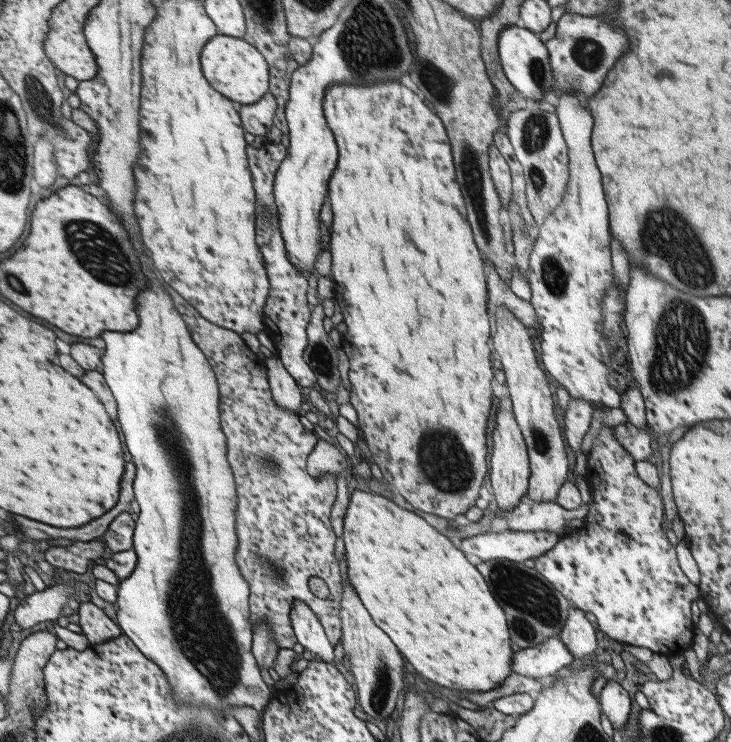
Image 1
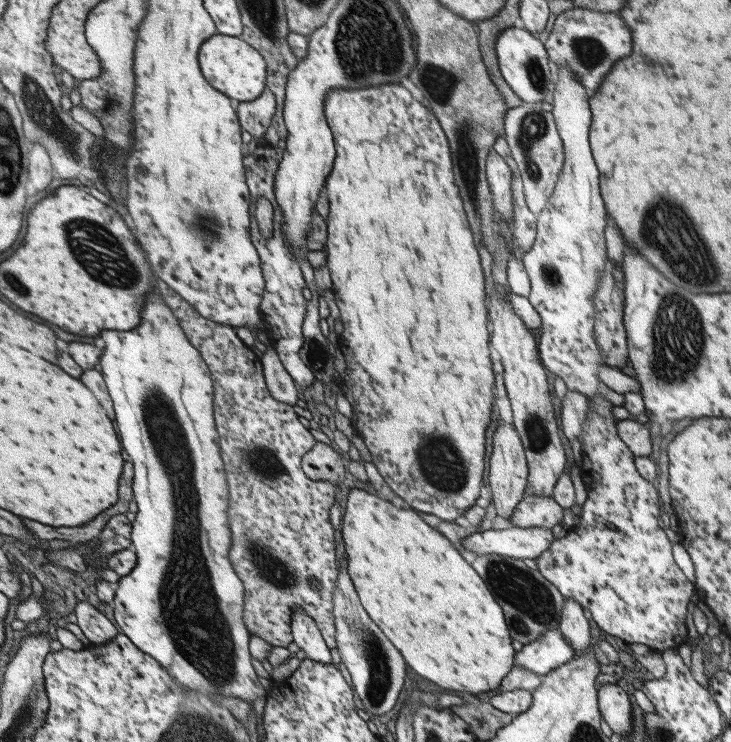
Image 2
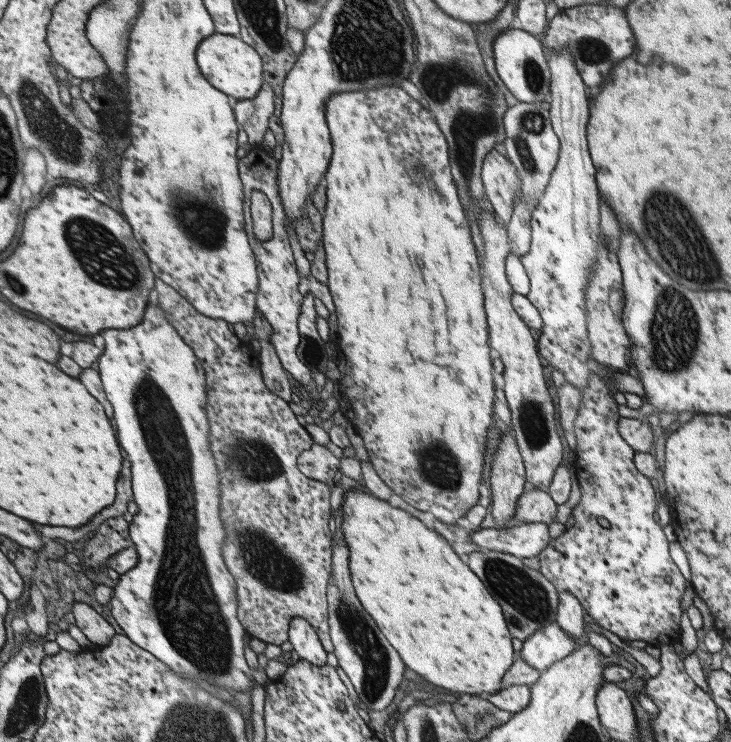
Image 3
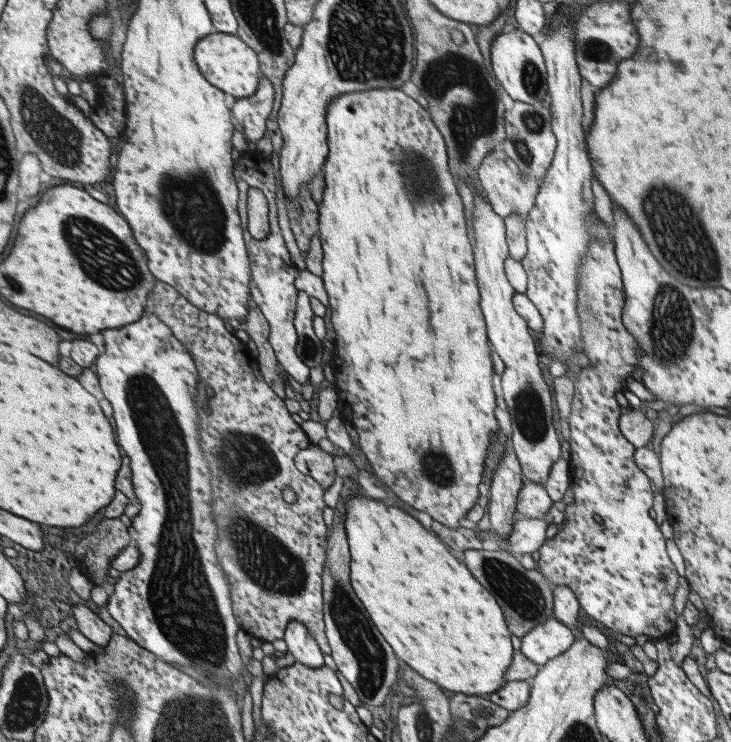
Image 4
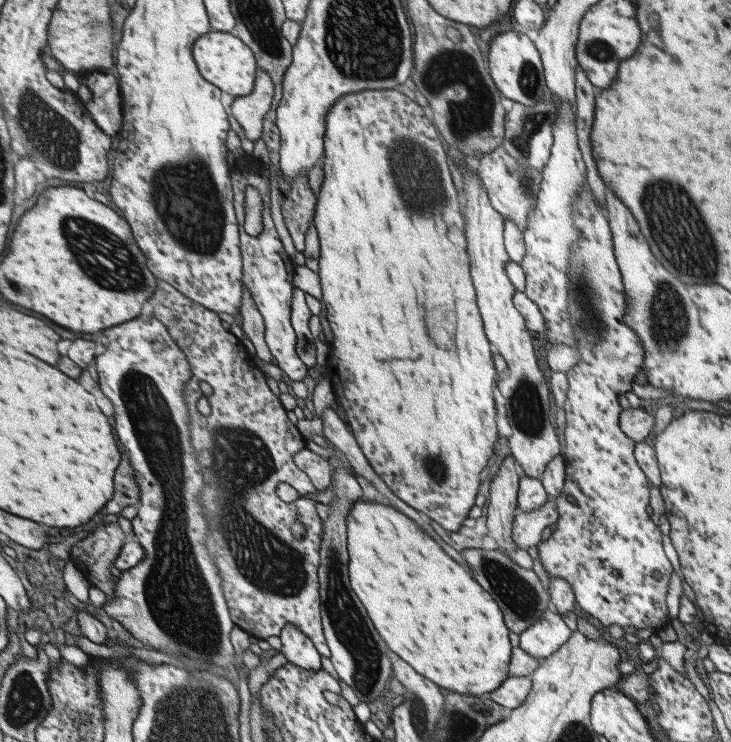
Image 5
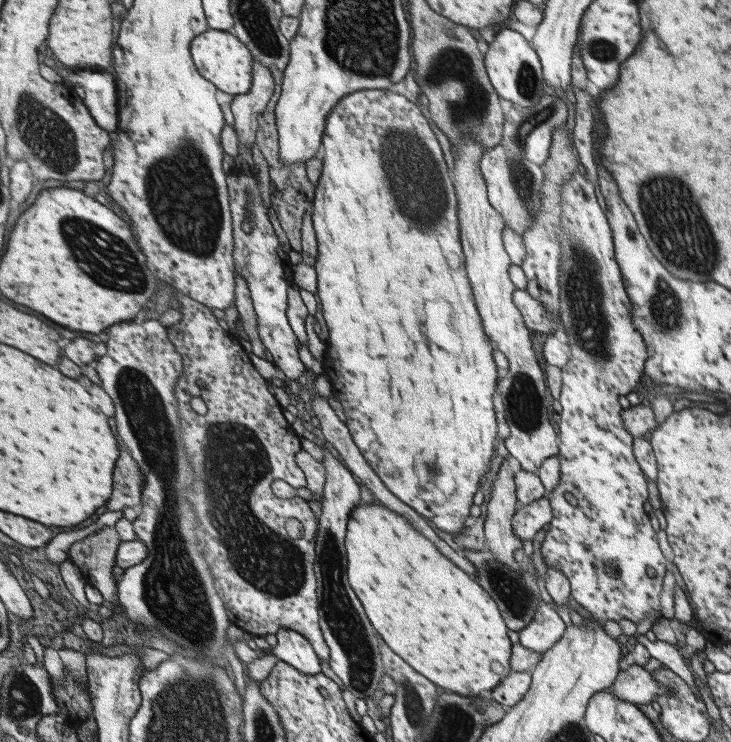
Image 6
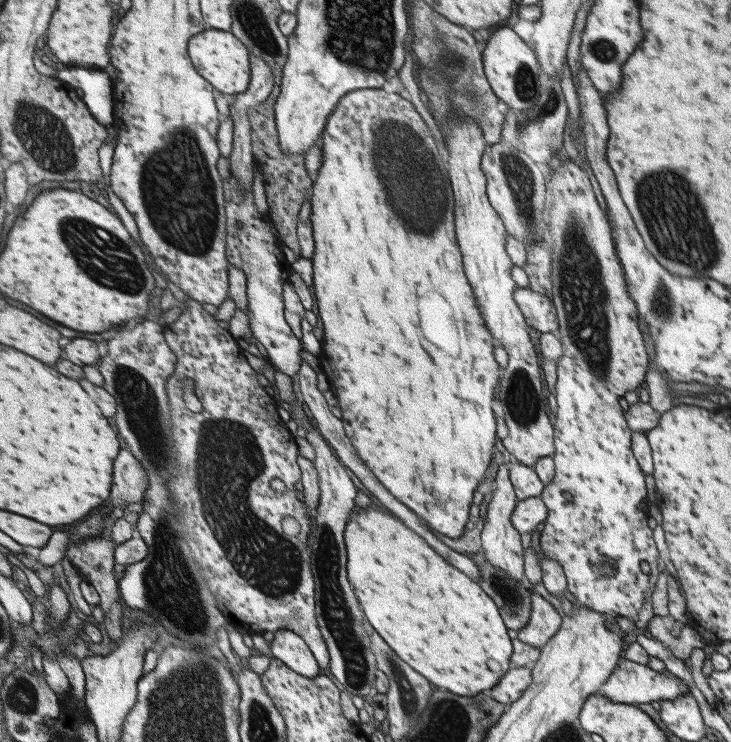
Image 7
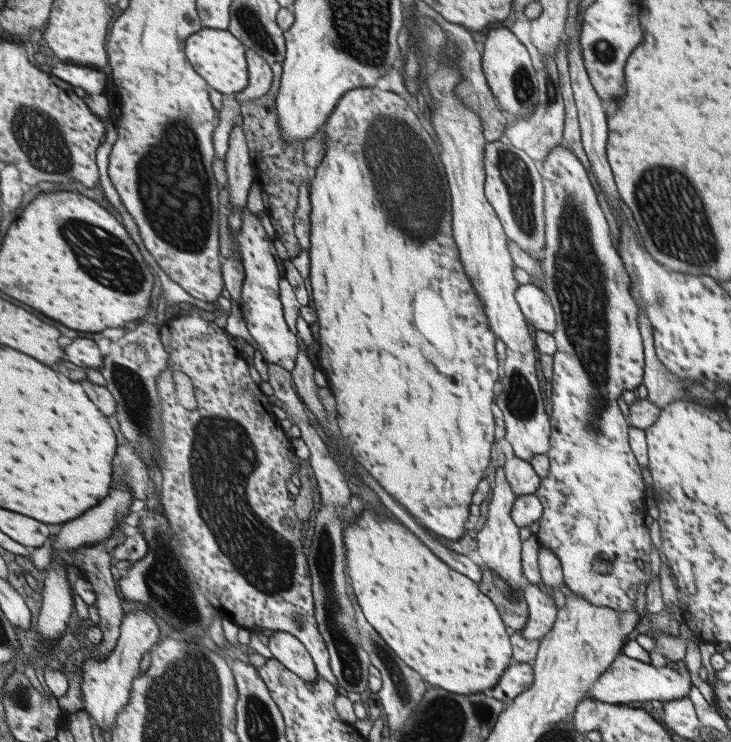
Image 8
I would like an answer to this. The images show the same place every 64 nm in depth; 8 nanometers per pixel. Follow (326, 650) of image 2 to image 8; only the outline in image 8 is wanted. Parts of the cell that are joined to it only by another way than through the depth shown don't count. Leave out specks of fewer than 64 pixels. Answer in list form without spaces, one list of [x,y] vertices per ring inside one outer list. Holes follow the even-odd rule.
[[[276,631],[274,635],[265,641],[273,656],[280,660],[289,670],[295,672],[307,680],[318,680],[319,672],[315,660],[307,646],[289,632]]]

